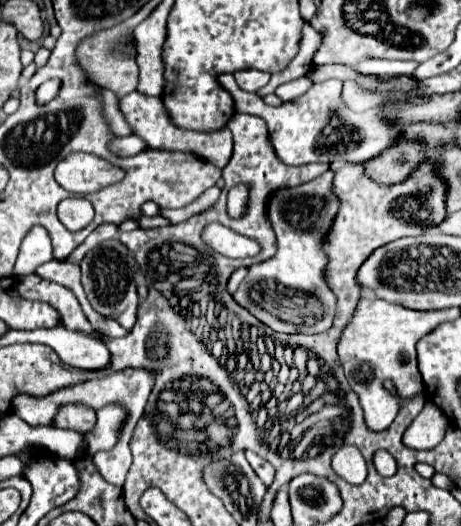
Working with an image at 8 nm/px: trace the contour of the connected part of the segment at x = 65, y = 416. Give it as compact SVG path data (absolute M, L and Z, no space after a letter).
M63 405L55 417L55 427L71 429L81 435L91 433L95 429L95 411L87 405Z

